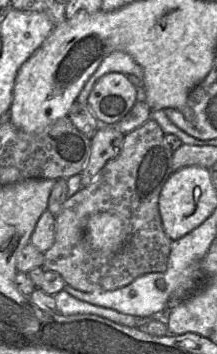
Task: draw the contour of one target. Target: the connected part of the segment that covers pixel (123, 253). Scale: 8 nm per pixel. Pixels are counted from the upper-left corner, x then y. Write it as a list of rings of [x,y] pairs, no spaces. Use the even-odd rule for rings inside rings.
[[[152,118],[127,133],[115,158],[88,186],[64,202],[56,216],[54,243],[44,252],[43,268],[59,273],[67,285],[84,292],[116,290],[143,274],[165,272],[173,240],[163,229],[158,202],[162,187],[173,173],[172,155],[165,133]],[[99,212],[115,213],[128,225],[125,243],[111,254],[94,251],[84,238],[89,217]]]

